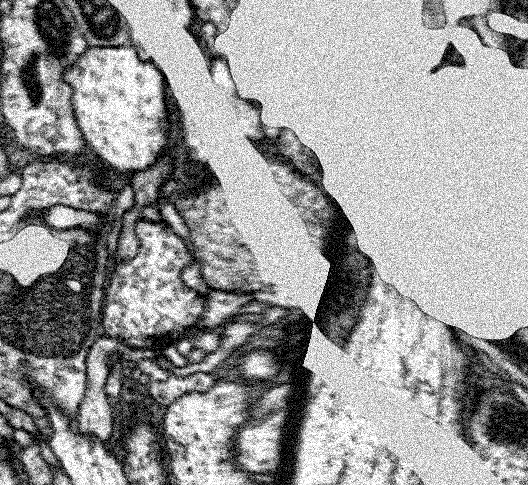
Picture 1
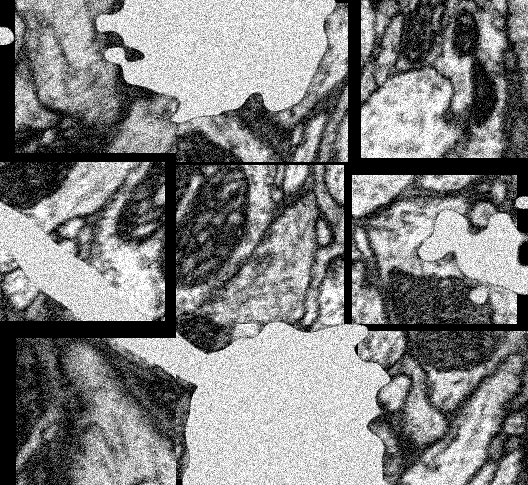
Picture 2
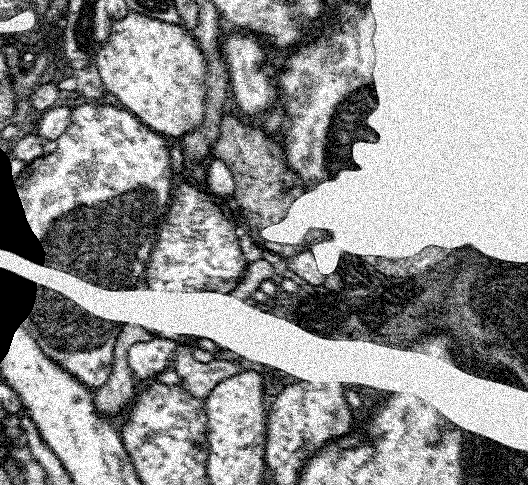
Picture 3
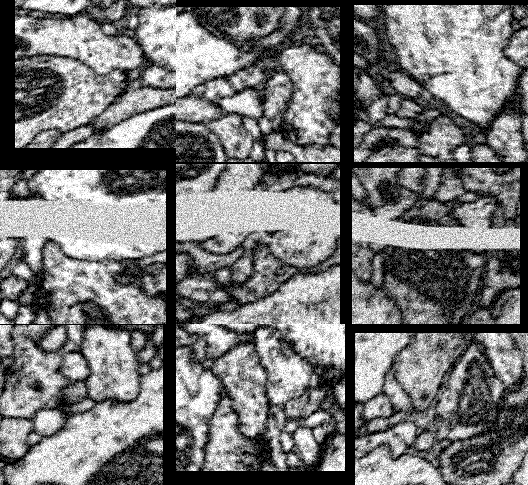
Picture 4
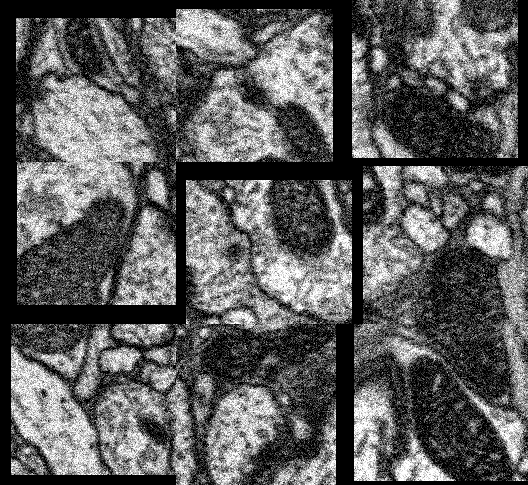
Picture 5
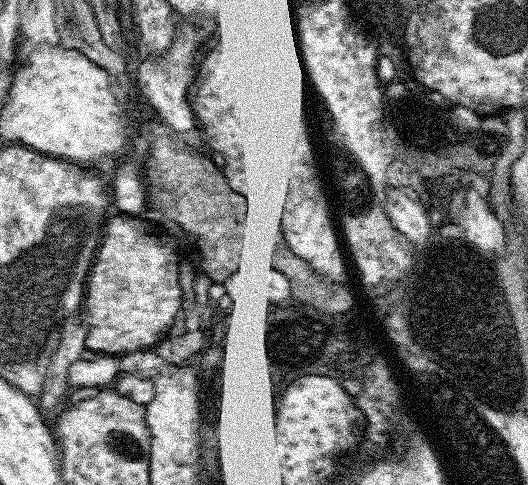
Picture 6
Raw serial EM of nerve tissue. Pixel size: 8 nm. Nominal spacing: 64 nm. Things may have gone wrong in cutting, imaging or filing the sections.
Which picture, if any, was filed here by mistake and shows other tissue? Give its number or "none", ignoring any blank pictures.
4

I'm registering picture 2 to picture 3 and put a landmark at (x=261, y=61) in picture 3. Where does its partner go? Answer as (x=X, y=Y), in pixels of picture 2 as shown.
(x=303, y=129)

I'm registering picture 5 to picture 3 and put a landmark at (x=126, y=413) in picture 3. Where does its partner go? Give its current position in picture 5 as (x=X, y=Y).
(x=100, y=409)

